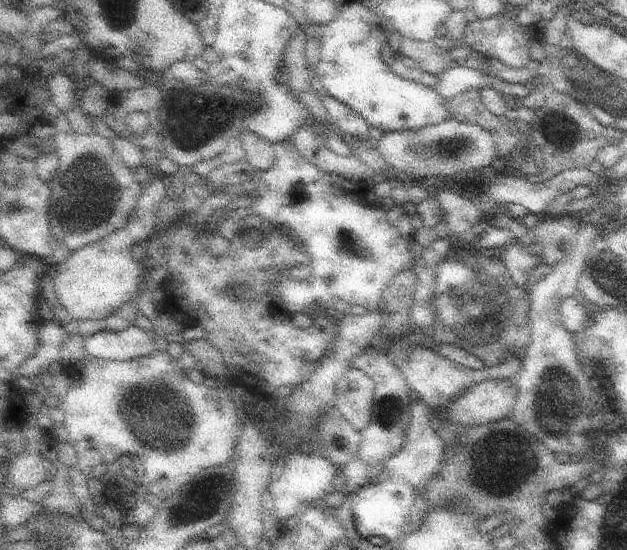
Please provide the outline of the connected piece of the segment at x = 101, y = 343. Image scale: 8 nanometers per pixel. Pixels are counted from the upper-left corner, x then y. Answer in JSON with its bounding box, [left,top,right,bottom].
[84,325,158,360]

